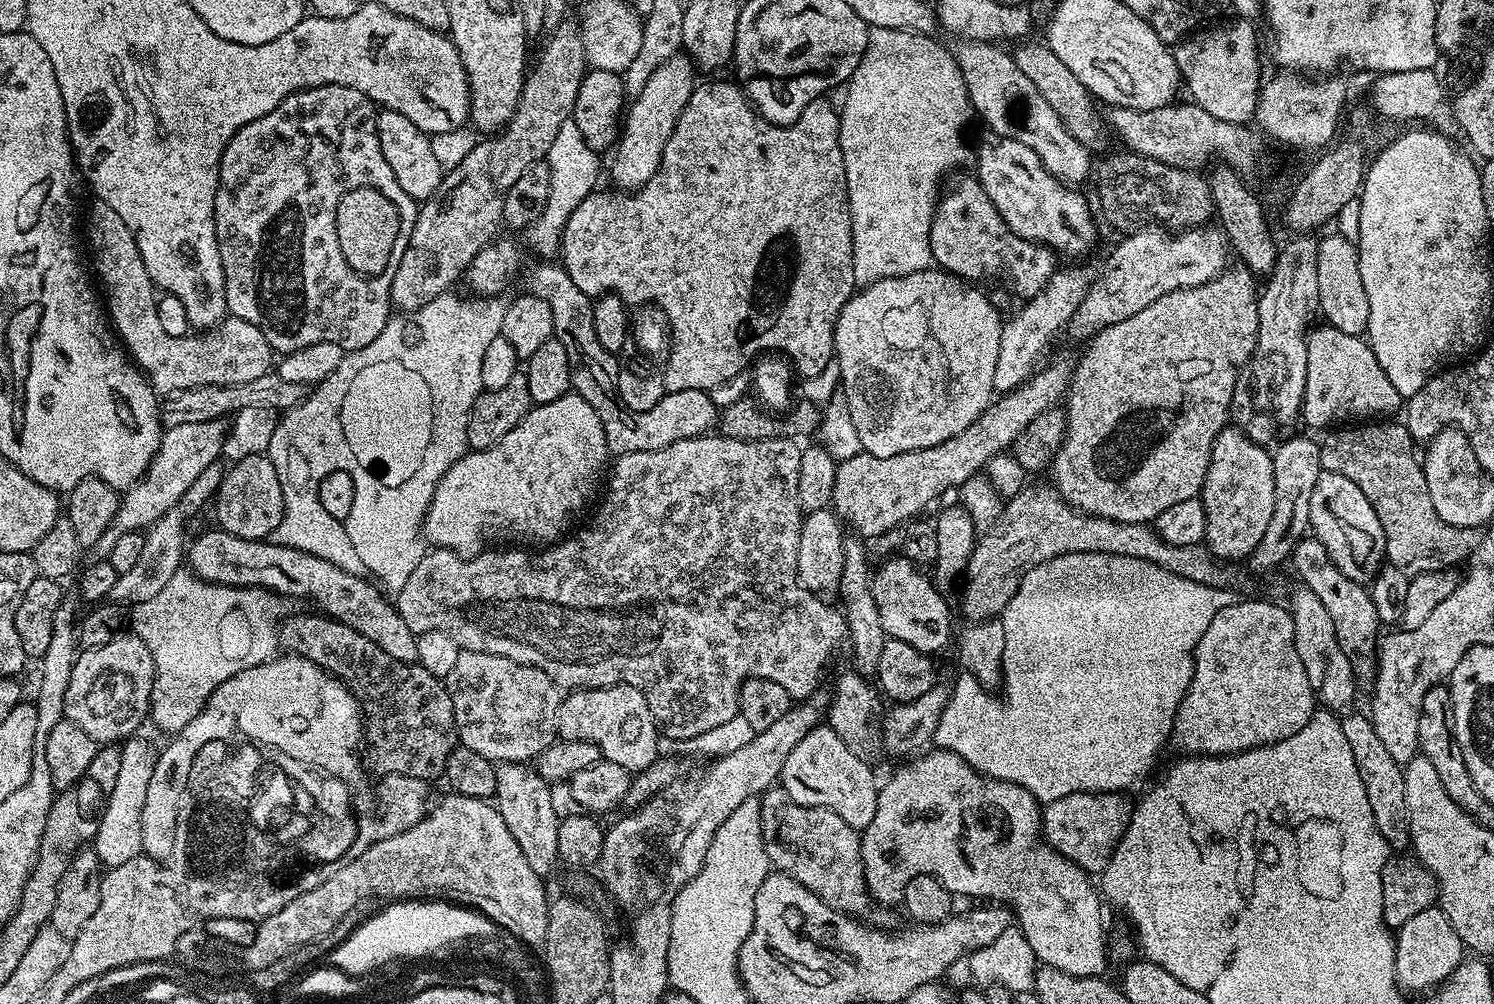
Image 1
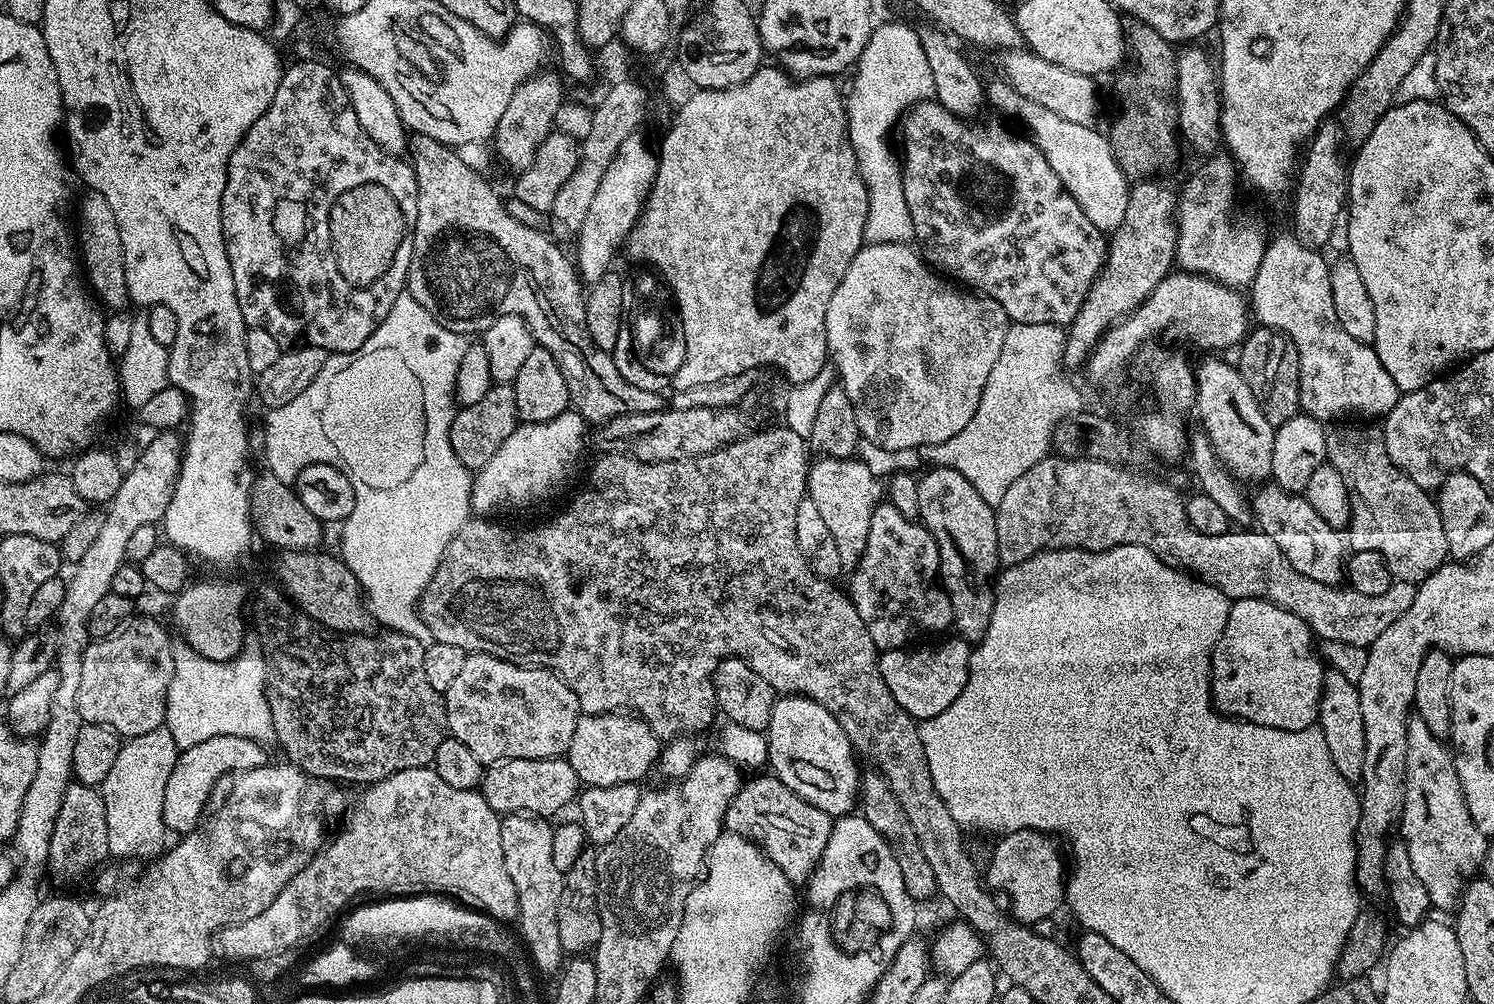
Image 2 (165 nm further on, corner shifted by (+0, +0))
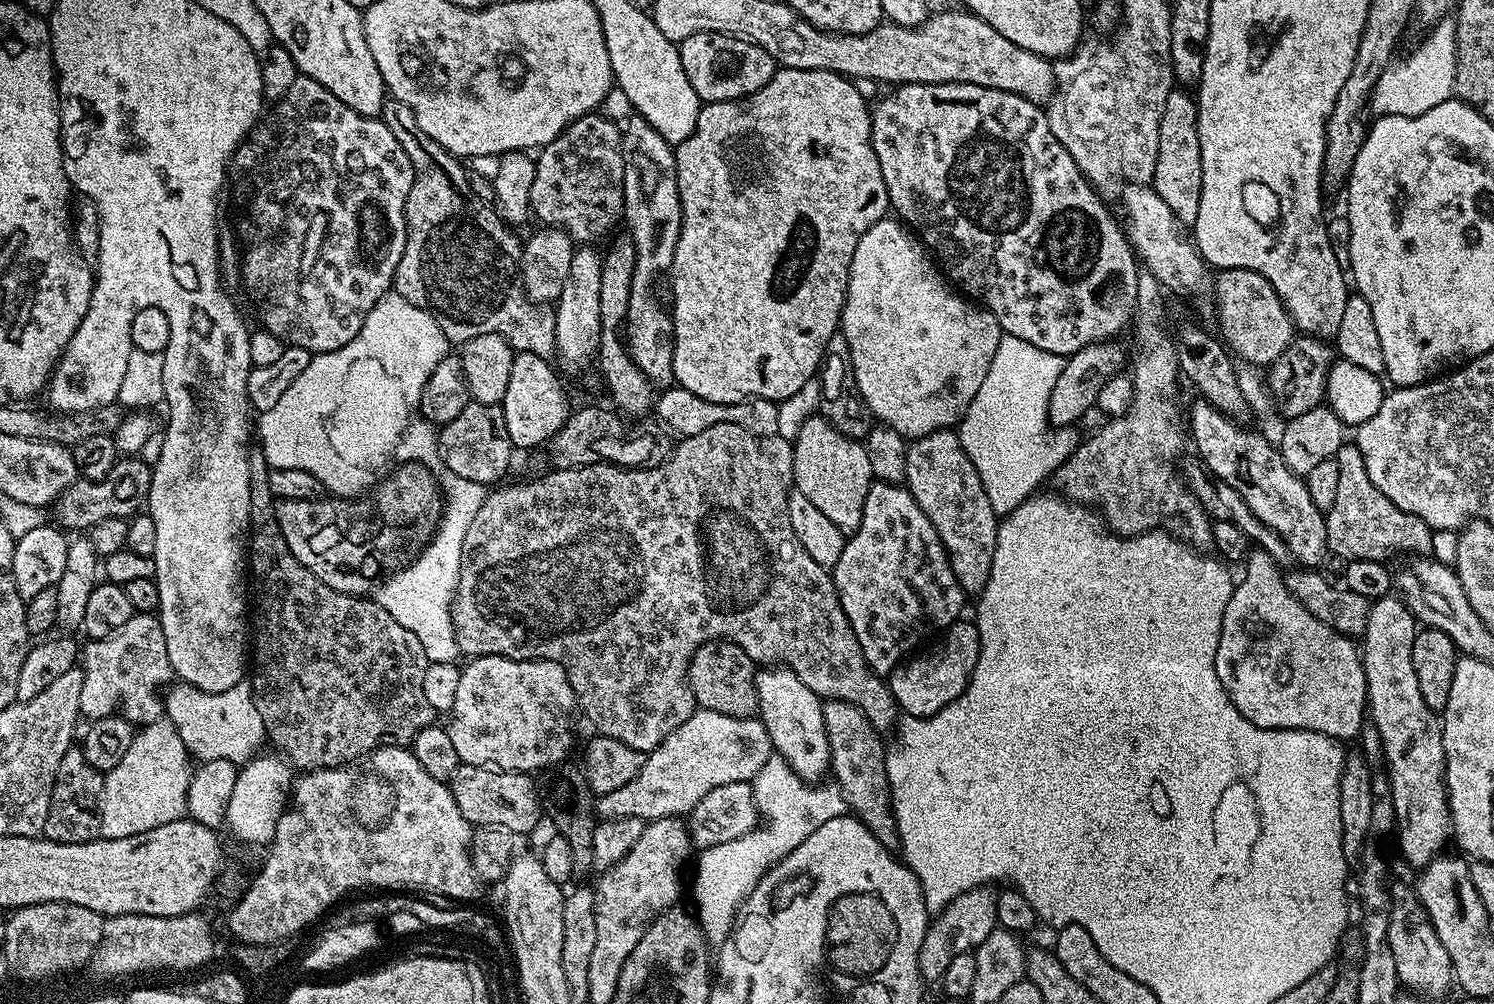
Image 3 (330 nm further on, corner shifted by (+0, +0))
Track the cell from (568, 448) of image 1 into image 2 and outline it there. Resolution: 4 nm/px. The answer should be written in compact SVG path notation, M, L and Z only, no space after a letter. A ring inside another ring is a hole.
M575 410L563 412L550 422L521 423L498 446L498 454L475 473L472 482L472 512L480 518L496 518L499 512L528 508L544 500L572 471L586 448L586 421Z

